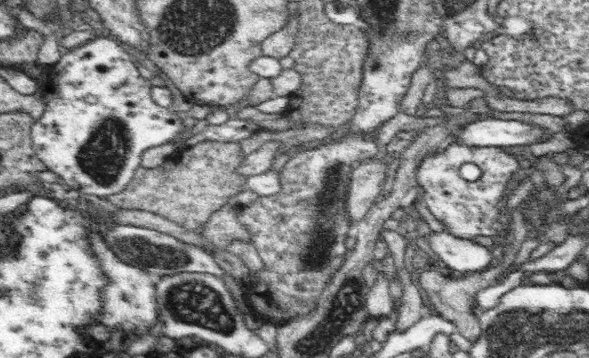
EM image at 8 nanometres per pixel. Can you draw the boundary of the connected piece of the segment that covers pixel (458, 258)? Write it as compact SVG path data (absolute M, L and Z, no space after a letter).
M430 232L426 236L430 248L454 273L480 272L492 262L491 248L470 239L462 239L447 232Z

